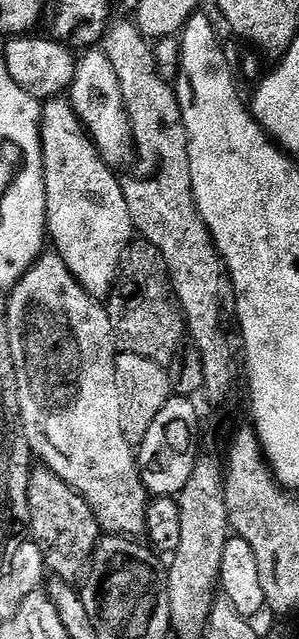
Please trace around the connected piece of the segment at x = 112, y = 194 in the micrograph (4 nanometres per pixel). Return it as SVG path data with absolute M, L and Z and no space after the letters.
M72 99L44 101L41 110L41 149L45 155L48 239L63 262L67 262L67 268L74 278L92 296L108 297L118 283L123 257L135 240L133 219L122 181L117 181L113 173L116 171L105 163L101 151L93 144L92 137L73 109Z

